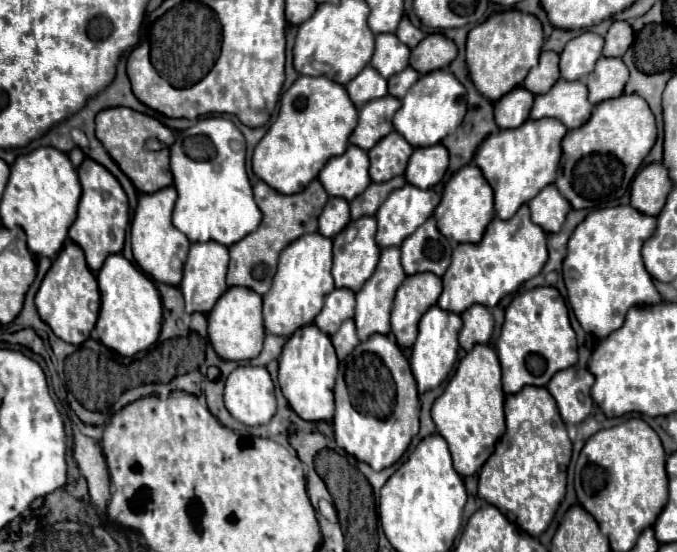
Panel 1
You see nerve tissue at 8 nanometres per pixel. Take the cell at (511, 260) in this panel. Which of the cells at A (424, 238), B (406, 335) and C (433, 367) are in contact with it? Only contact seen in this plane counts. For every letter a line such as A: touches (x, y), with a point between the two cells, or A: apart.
A: touches (450, 260)
B: touches (441, 290)
C: touches (447, 311)

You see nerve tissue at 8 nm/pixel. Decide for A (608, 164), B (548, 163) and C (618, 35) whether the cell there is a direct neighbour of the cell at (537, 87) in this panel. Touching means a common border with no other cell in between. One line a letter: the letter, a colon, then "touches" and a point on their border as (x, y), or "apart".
A: apart
B: apart
C: apart

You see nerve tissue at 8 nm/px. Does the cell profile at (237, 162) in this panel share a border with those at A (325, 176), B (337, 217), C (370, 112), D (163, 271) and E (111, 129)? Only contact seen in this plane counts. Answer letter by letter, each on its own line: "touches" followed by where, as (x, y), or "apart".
A: apart
B: apart
C: apart
D: touches (172, 214)
E: touches (169, 159)

